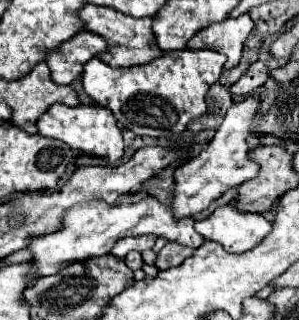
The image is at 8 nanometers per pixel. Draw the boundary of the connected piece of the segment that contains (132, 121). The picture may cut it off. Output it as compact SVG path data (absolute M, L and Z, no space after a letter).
M210 49L162 53L146 65L124 69L114 69L94 57L84 67L82 87L94 103L112 111L120 129L130 129L140 137L172 137L180 135L192 119L206 113L206 91L220 79L224 61L222 53Z

